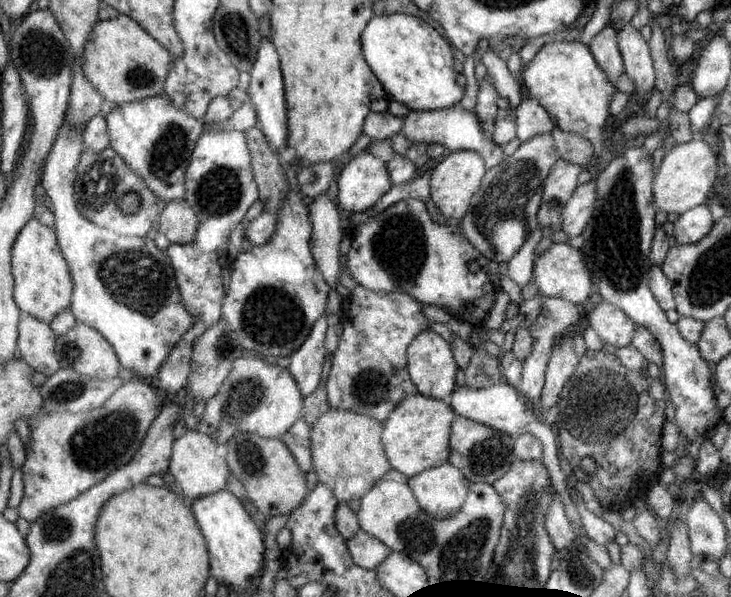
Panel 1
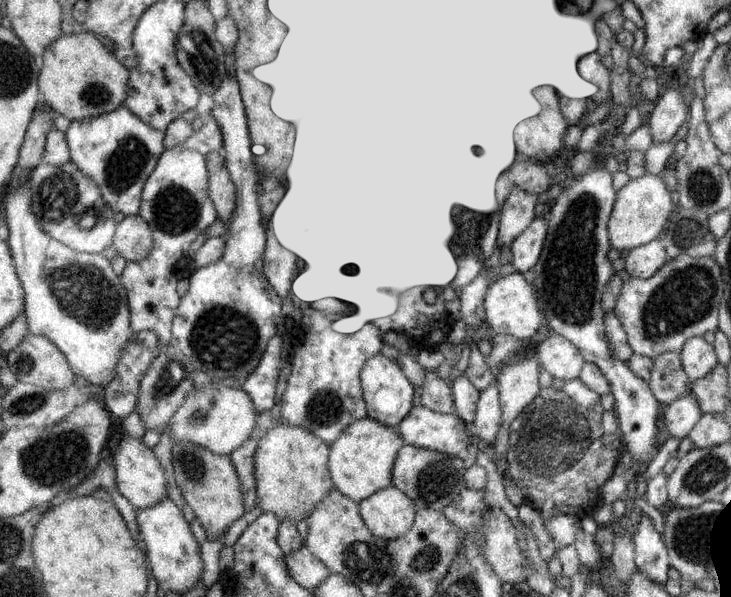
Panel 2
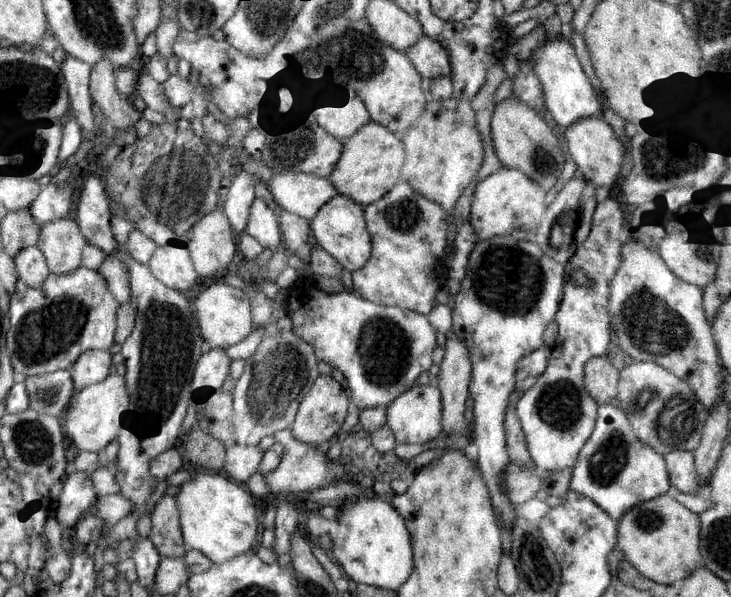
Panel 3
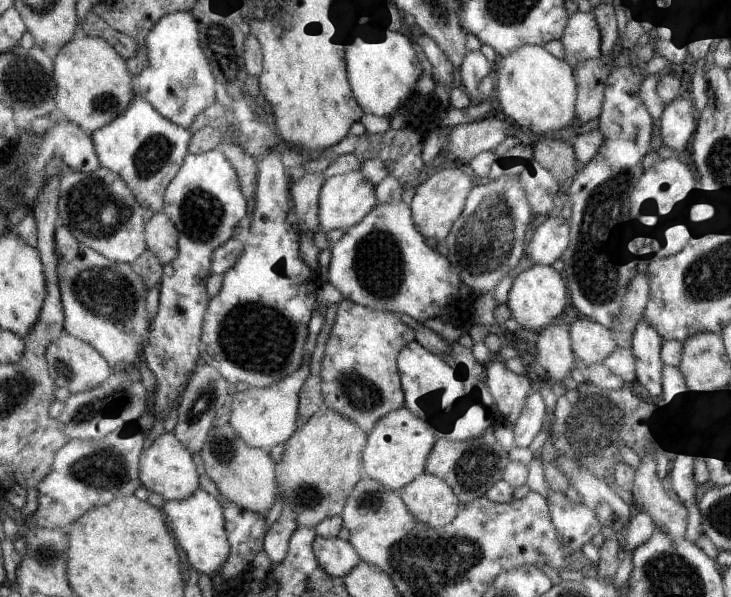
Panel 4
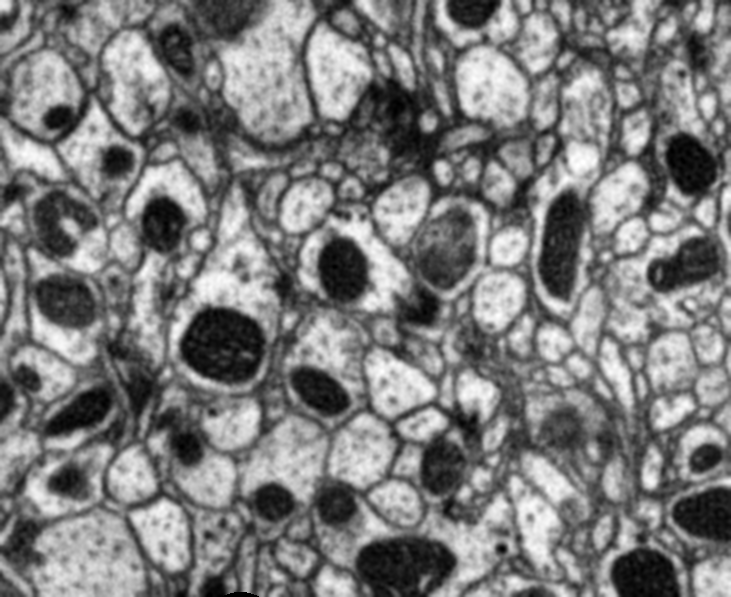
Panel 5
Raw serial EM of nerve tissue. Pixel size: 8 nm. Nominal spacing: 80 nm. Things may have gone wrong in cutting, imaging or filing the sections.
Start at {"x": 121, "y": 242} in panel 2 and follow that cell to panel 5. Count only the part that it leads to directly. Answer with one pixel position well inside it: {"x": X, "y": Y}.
{"x": 127, "y": 245}

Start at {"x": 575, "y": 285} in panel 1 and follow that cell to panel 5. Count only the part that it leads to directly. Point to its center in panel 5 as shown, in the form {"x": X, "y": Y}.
{"x": 501, "y": 297}

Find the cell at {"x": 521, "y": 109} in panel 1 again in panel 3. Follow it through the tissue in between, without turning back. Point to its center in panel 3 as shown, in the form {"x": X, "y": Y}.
{"x": 241, "y": 461}

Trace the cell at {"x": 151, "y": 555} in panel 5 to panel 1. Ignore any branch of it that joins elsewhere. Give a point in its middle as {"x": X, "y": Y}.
{"x": 236, "y": 541}

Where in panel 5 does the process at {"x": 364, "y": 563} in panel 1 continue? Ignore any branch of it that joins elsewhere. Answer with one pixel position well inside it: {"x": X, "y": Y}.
{"x": 302, "y": 560}

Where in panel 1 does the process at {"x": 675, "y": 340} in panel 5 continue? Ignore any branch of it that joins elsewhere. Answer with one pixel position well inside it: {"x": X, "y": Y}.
{"x": 714, "y": 342}

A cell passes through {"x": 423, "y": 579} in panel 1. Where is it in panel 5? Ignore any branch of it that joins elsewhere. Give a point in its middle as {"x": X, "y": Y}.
{"x": 340, "y": 590}

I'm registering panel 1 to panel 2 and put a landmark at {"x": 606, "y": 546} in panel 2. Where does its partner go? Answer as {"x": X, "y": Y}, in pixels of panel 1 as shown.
{"x": 658, "y": 512}

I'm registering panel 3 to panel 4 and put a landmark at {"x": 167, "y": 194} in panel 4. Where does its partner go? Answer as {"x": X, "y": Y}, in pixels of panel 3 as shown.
{"x": 595, "y": 428}

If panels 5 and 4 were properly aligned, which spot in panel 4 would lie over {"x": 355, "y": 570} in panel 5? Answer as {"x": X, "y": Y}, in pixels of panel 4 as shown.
{"x": 384, "y": 563}

